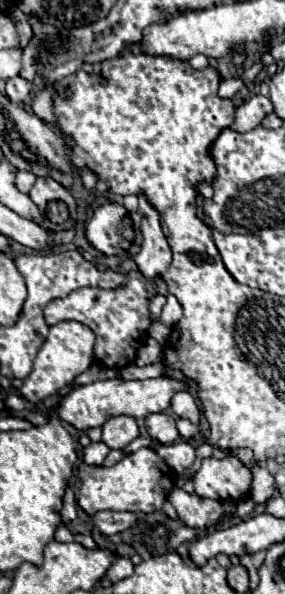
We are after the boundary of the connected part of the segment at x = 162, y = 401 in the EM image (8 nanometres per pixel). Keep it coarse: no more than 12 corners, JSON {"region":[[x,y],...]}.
{"region":[[161,375],[75,387],[59,407],[79,431],[163,413],[187,383]]}

